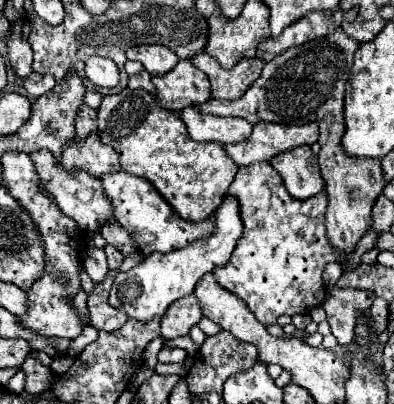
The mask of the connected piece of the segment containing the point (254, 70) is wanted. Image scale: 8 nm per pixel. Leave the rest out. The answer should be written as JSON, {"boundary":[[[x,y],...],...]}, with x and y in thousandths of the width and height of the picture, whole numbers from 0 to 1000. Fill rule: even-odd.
{"boundary":[[[508,129],[487,144],[487,158],[508,168],[538,208],[538,243],[599,248],[629,223],[629,213],[660,188],[670,153],[655,144],[614,144],[594,168],[569,173],[548,144]]]}

